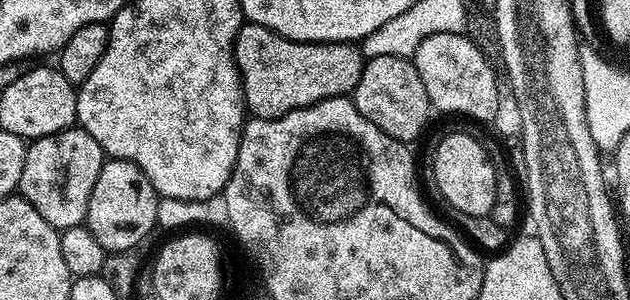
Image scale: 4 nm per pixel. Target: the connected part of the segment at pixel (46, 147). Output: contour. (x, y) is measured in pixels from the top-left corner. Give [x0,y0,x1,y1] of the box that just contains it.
[18,126,105,231]

